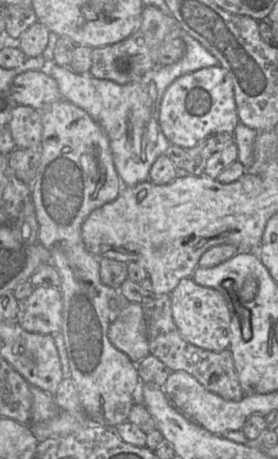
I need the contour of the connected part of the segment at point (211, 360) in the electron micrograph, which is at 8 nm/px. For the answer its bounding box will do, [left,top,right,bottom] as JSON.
[143,294,245,401]

